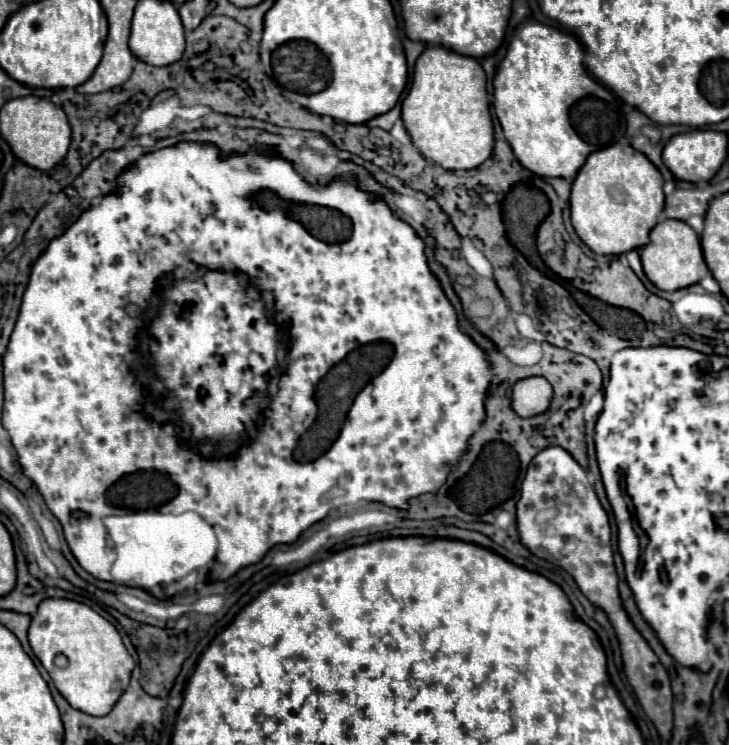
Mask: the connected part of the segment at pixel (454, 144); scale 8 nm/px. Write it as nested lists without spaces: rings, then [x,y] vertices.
[[[426,47],[414,67],[414,79],[406,99],[402,101],[402,121],[412,139],[426,159],[432,159],[444,169],[476,169],[482,165],[494,149],[494,123],[490,115],[486,73],[474,57],[464,57],[444,47]]]

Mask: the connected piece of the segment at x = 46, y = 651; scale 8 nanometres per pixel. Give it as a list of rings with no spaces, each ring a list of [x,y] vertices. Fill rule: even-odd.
[[[44,599],[38,613],[32,617],[28,639],[34,655],[50,673],[56,689],[78,711],[96,717],[110,713],[130,683],[134,659],[126,651],[120,633],[112,623],[84,603],[70,599]],[[56,655],[66,655],[68,665],[56,667]]]

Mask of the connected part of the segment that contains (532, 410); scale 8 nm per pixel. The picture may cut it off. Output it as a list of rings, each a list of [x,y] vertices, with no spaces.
[[[544,377],[522,379],[514,387],[514,411],[520,417],[534,417],[550,409],[552,385]]]

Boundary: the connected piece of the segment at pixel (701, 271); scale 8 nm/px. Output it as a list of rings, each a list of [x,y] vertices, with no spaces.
[[[664,219],[650,233],[650,243],[642,249],[642,267],[646,277],[662,291],[676,291],[698,283],[708,275],[706,261],[700,249],[700,237],[696,231],[680,219]]]

